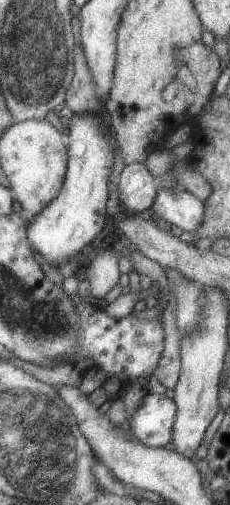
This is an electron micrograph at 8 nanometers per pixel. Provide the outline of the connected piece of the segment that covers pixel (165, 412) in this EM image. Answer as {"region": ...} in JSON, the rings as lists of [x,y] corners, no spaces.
{"region":[[[149,394],[135,410],[127,432],[147,448],[163,448],[171,442],[171,426],[175,420],[173,400],[161,394]]]}

